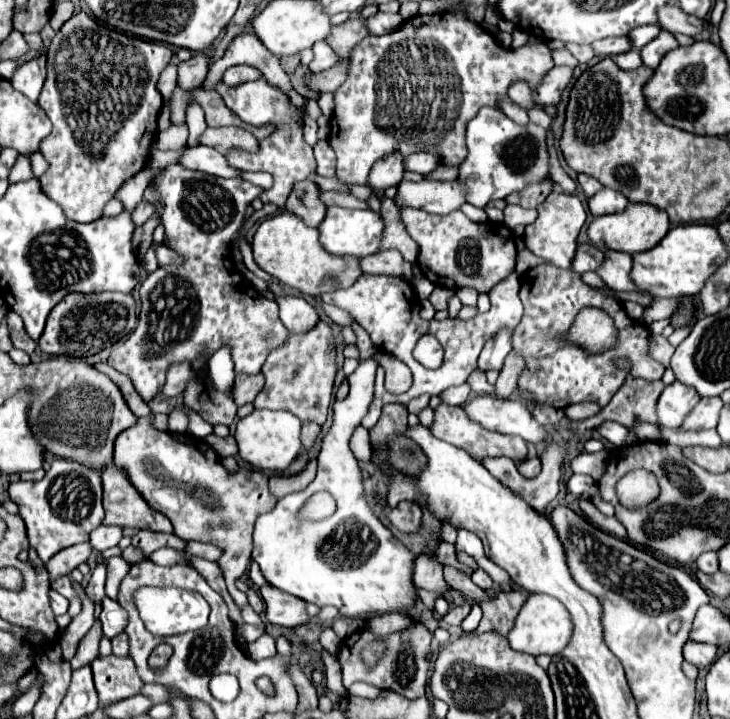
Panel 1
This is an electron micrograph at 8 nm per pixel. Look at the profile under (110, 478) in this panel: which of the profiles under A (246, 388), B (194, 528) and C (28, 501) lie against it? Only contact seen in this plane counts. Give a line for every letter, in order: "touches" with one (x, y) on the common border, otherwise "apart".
A: apart
B: touches (144, 499)
C: touches (101, 498)

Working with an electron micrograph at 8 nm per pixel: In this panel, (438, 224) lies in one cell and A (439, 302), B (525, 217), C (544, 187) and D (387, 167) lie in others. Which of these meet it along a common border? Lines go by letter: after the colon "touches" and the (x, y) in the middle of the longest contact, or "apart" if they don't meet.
A: touches (446, 287)
B: touches (507, 226)
C: apart
D: apart

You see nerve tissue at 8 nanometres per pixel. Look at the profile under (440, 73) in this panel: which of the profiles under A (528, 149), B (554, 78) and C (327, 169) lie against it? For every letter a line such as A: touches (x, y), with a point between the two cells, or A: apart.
A: touches (466, 128)
B: touches (543, 79)
C: touches (333, 154)

